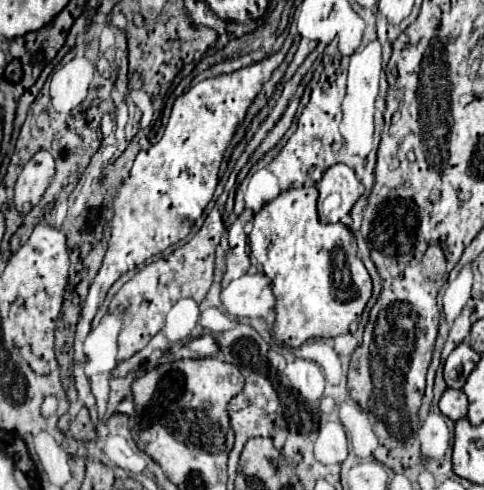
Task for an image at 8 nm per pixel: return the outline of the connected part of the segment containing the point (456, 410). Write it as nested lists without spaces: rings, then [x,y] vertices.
[[[447,388],[439,400],[439,410],[451,418],[453,422],[459,420],[459,418],[465,418],[467,416],[467,396],[463,390],[453,390],[453,388]]]

